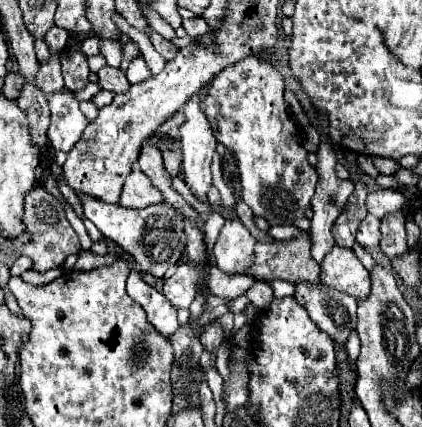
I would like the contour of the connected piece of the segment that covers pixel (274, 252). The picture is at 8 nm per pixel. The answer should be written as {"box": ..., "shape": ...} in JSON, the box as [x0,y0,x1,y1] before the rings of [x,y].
{"box":[248,232,320,284],"shape":[[[302,232],[290,242],[274,240],[256,244],[254,264],[248,274],[256,276],[256,280],[282,278],[288,282],[306,280],[318,284],[320,266],[314,264],[314,258],[310,256],[310,234]]]}

